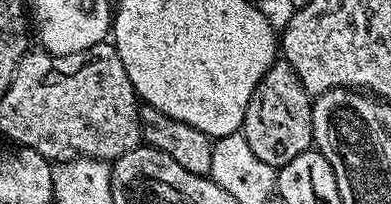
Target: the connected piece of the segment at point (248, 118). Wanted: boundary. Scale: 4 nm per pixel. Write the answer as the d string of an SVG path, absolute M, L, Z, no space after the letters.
M276 61L270 66L268 73L264 73L264 77L260 77L260 85L256 85L256 89L252 93L252 101L248 101L246 106L241 135L247 139L252 152L257 157L260 157L261 161L266 162L267 165L275 169L288 165L288 161L292 161L292 157L300 157L300 153L311 150L314 142L314 134L312 133L312 96L310 92L304 89L296 69L292 69L290 63Z

